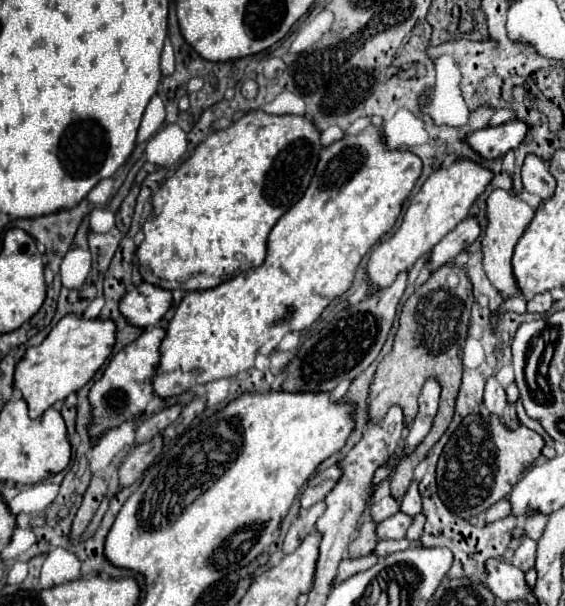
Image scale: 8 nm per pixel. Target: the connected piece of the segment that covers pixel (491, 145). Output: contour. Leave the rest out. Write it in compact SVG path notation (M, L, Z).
M521 119L503 123L499 127L487 127L481 131L473 131L467 137L467 143L485 159L495 159L499 155L505 155L507 151L519 147L519 143L525 139L529 127Z

